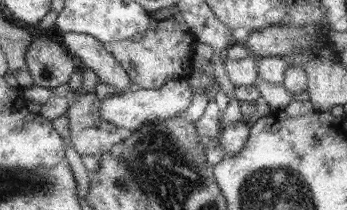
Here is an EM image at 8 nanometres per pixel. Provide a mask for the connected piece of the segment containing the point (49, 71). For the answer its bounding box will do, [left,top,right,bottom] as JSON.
[26,31,76,88]

